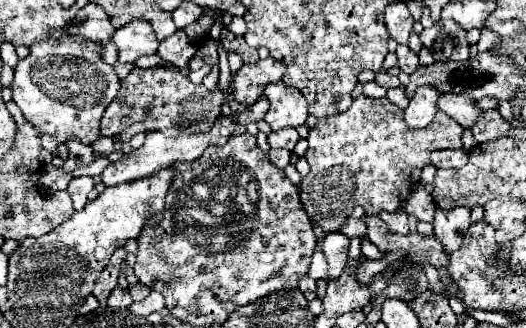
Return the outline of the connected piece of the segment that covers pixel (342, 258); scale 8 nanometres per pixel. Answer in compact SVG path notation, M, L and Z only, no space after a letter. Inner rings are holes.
M330 233L324 237L320 249L328 261L328 281L340 277L340 273L344 271L348 261L348 245L350 241L342 233Z

